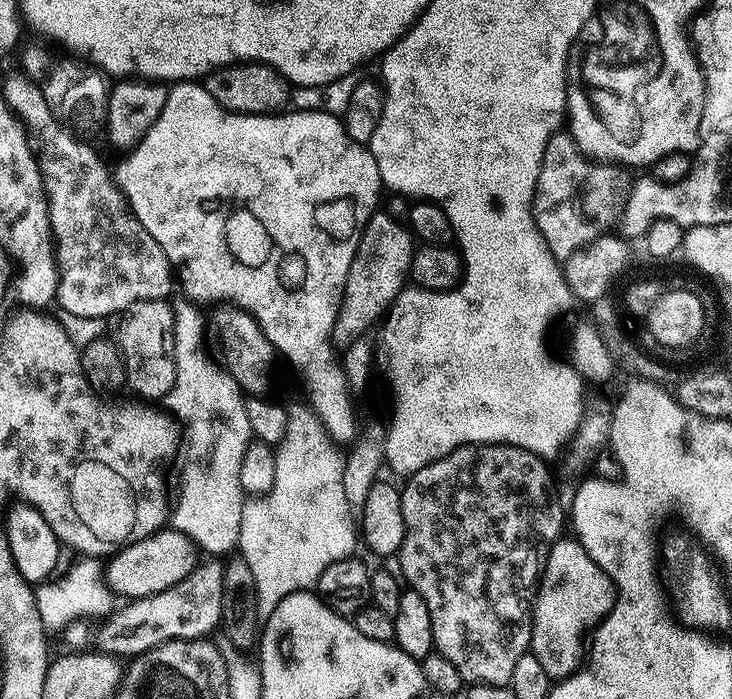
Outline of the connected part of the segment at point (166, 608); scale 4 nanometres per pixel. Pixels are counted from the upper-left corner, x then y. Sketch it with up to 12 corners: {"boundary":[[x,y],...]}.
{"boundary":[[201,563],[182,582],[129,599],[95,647],[141,656],[221,625],[224,569]]}

